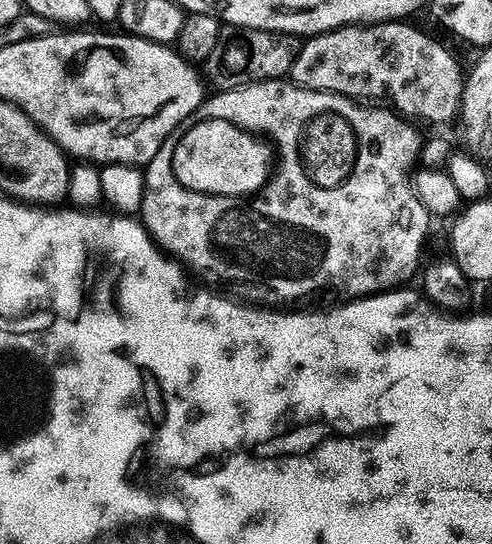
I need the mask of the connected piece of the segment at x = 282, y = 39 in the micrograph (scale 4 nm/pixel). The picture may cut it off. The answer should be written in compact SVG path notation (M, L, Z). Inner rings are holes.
M223 24L222 34L208 59L204 62L204 77L218 89L233 91L255 81L285 78L290 72L300 48L297 36L273 33L263 29L249 29L239 25Z

